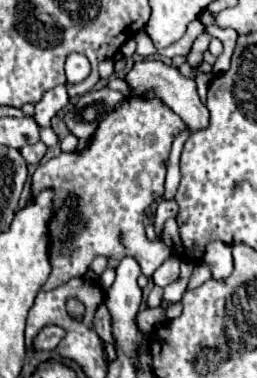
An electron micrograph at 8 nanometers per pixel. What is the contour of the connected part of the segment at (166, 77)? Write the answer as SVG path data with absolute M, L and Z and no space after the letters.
M140 61L140 63L136 63L132 67L132 71L128 73L126 81L134 89L132 95L156 95L156 97L160 97L172 111L176 111L176 115L180 115L184 119L184 123L192 131L198 131L200 127L208 125L210 115L208 115L208 109L198 99L198 91L196 91L194 79L184 77L176 67L164 65L160 61Z

